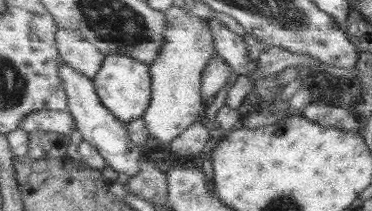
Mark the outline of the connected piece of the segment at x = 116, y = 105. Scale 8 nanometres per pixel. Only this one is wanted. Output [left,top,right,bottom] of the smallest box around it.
[94,55,152,125]

